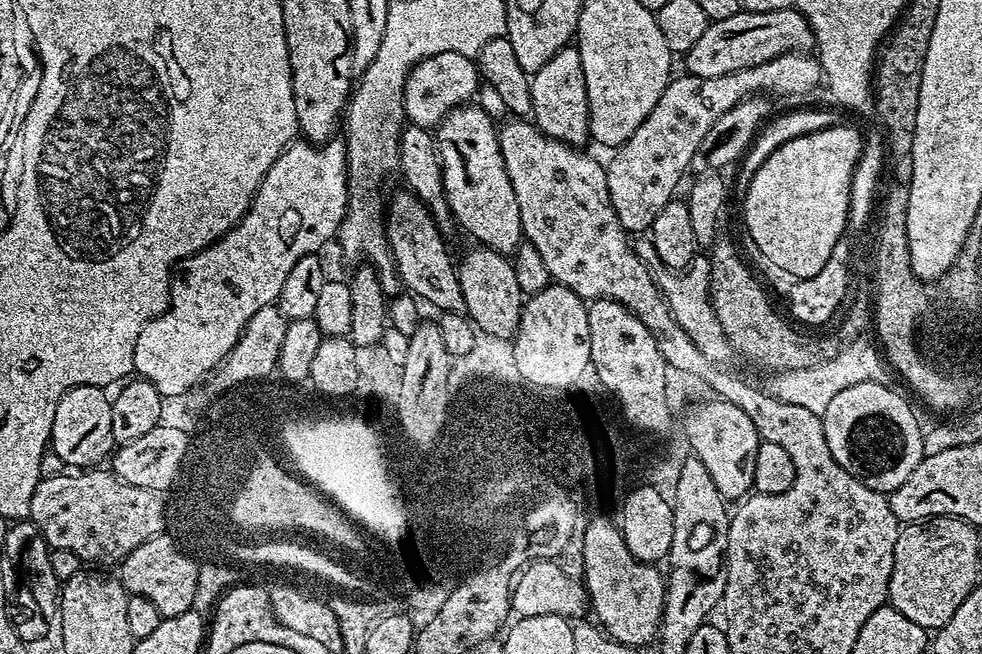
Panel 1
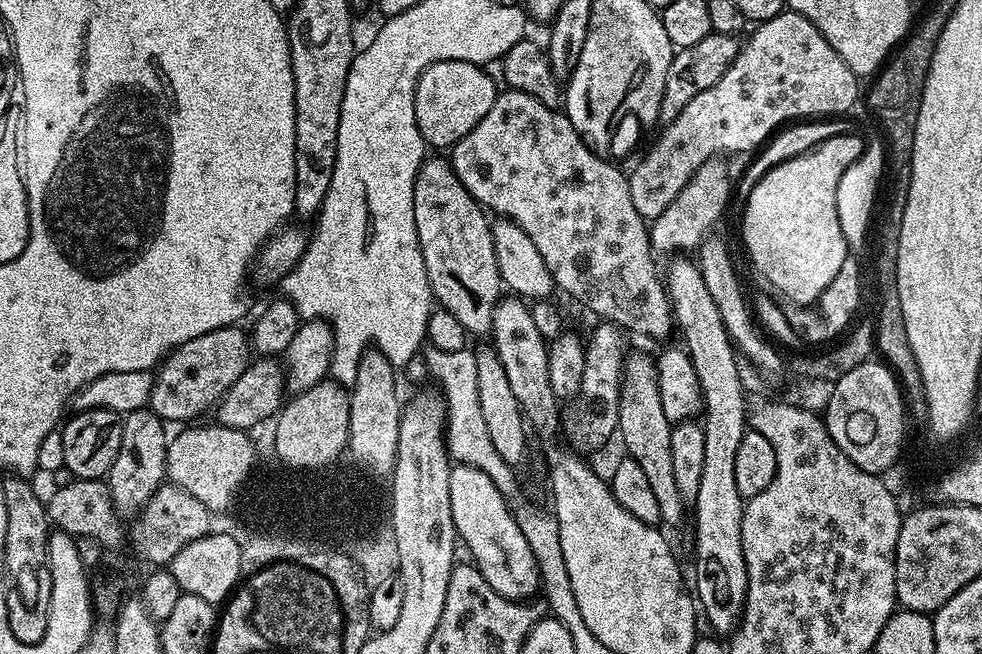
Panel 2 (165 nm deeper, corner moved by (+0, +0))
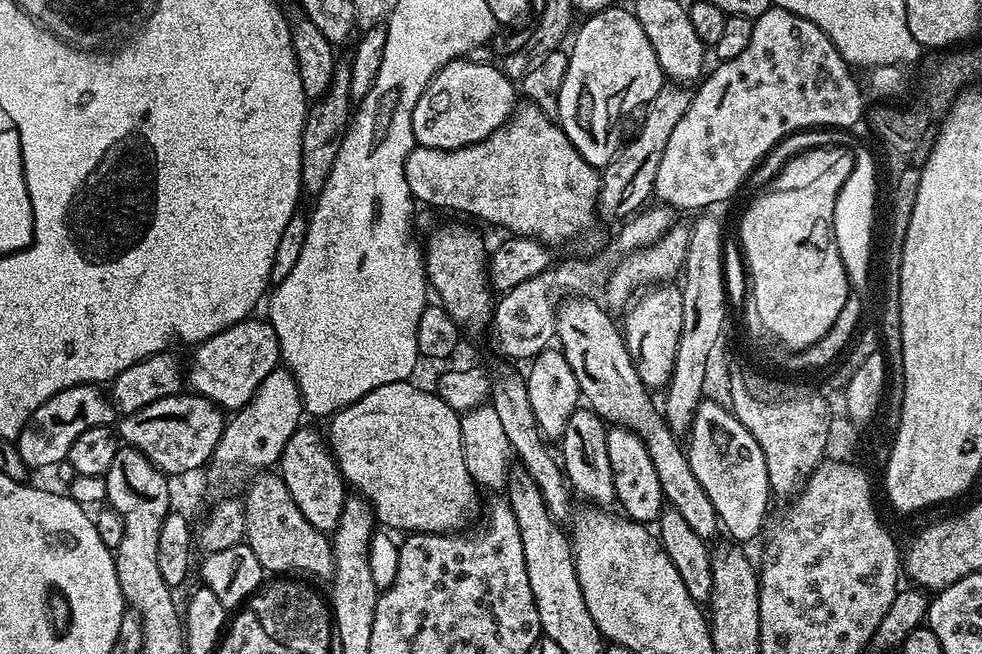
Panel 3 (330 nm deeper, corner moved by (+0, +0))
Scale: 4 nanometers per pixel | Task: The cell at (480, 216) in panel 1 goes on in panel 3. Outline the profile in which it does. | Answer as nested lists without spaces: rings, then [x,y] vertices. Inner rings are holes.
[[[592,298],[565,299],[556,314],[555,339],[560,351],[564,353],[566,362],[570,362],[570,370],[574,370],[574,378],[578,378],[583,403],[593,412],[597,412],[601,420],[612,426],[628,428],[640,439],[650,454],[650,462],[654,462],[654,471],[658,474],[658,482],[662,482],[662,494],[671,511],[682,514],[682,518],[686,518],[686,523],[694,530],[694,534],[701,536],[705,542],[711,541],[711,536],[716,531],[719,533],[722,528],[718,514],[714,510],[714,502],[710,502],[706,490],[702,490],[698,478],[694,478],[687,451],[682,447],[681,441],[680,444],[676,441],[679,440],[677,433],[669,430],[668,423],[658,411],[657,405],[656,408],[652,405],[653,393],[644,387],[638,378],[638,370],[634,370],[634,362],[628,353],[621,325],[603,303],[595,304],[594,301]]]

